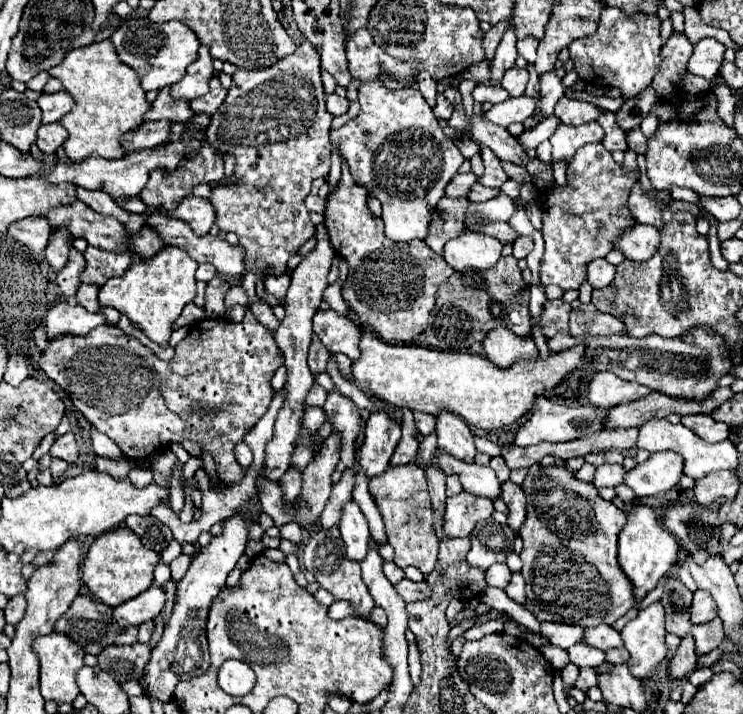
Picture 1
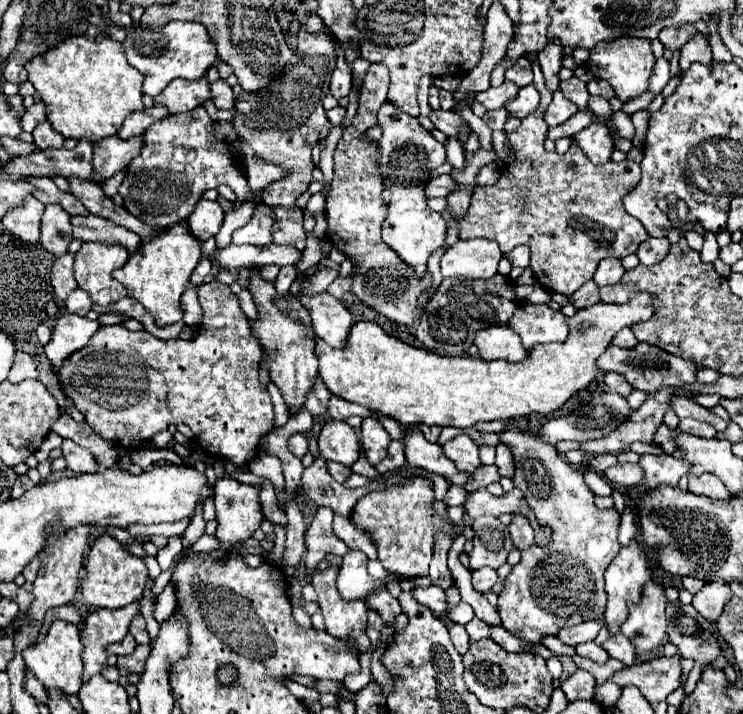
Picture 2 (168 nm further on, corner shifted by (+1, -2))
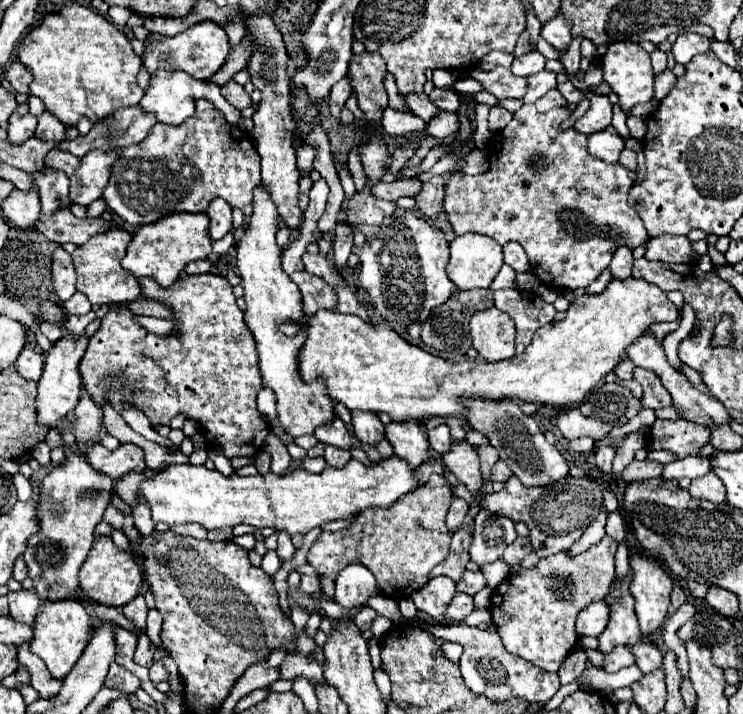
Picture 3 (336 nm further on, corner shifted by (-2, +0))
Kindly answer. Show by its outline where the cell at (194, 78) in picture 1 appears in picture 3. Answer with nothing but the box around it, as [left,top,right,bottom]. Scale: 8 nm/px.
[140,70,240,124]

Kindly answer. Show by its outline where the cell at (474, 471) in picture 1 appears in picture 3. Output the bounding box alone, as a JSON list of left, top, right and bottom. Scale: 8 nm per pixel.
[386,422,430,468]

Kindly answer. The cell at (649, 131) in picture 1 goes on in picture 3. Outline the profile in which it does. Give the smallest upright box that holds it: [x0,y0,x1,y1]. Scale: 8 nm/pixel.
[654,70,676,100]

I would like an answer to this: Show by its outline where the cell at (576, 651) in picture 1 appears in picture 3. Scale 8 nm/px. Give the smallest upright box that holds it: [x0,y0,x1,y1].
[604,646,634,672]

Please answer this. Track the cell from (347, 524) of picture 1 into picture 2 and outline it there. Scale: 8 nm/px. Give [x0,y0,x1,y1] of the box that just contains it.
[337,550,383,600]

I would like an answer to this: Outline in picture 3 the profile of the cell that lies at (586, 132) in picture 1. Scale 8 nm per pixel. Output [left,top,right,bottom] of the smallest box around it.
[588,126,624,162]

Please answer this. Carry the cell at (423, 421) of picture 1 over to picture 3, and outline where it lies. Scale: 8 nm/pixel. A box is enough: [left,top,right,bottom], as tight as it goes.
[428,424,450,454]

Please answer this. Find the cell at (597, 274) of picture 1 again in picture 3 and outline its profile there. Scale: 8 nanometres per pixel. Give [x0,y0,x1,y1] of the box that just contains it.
[608,246,634,280]

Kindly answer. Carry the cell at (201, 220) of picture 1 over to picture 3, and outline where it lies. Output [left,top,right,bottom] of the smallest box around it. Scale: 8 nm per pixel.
[206,198,232,240]

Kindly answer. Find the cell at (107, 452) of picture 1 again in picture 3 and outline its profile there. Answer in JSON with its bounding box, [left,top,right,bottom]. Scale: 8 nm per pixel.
[36,334,90,428]

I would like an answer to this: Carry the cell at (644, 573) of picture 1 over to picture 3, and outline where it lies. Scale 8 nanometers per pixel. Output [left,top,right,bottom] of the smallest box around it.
[598,572,642,652]

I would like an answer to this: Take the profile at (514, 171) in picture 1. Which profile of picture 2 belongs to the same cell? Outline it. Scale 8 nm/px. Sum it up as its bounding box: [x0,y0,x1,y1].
[461,108,493,149]

